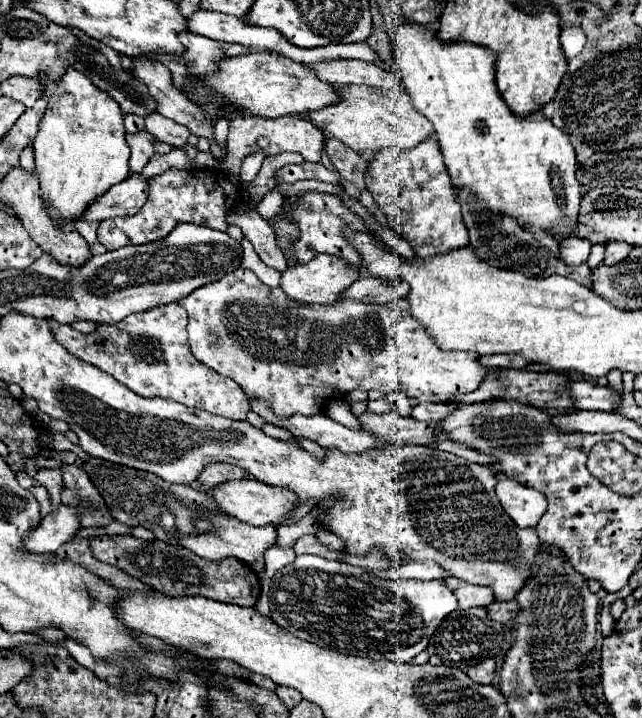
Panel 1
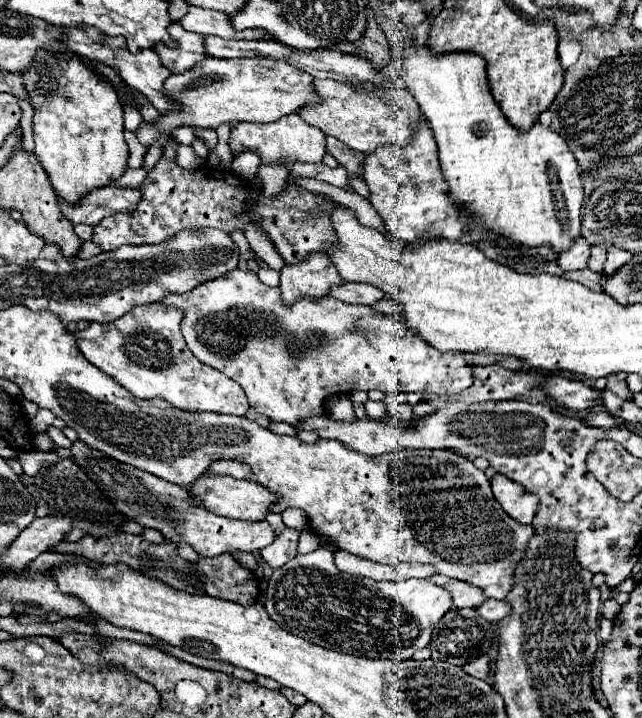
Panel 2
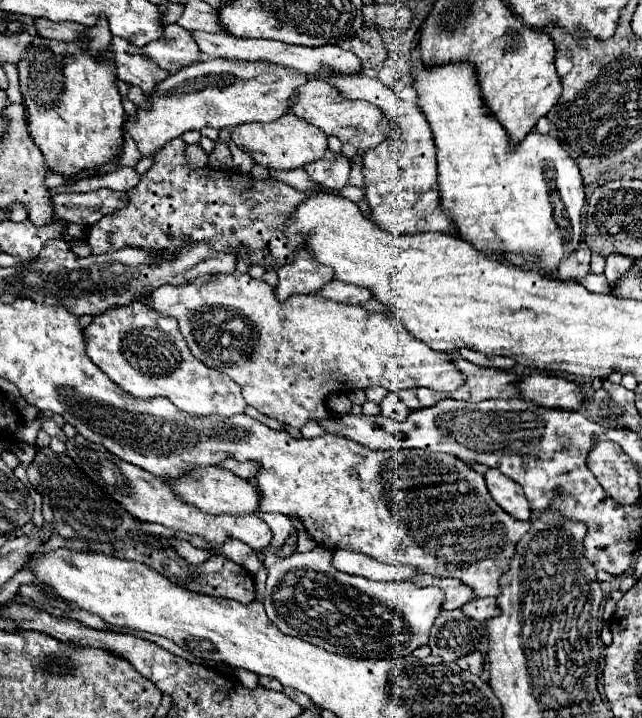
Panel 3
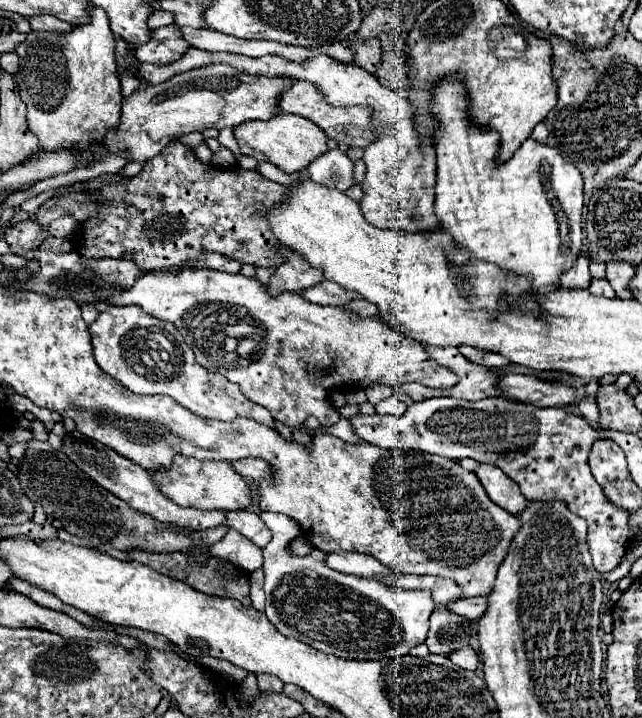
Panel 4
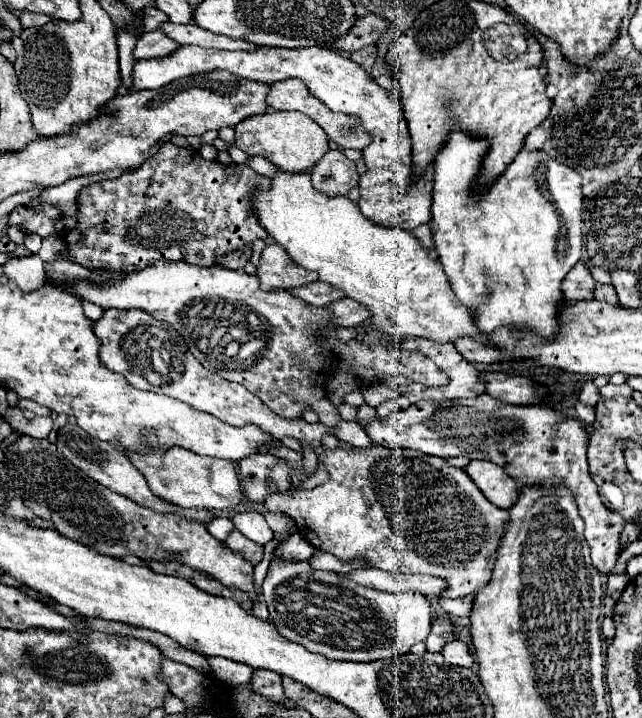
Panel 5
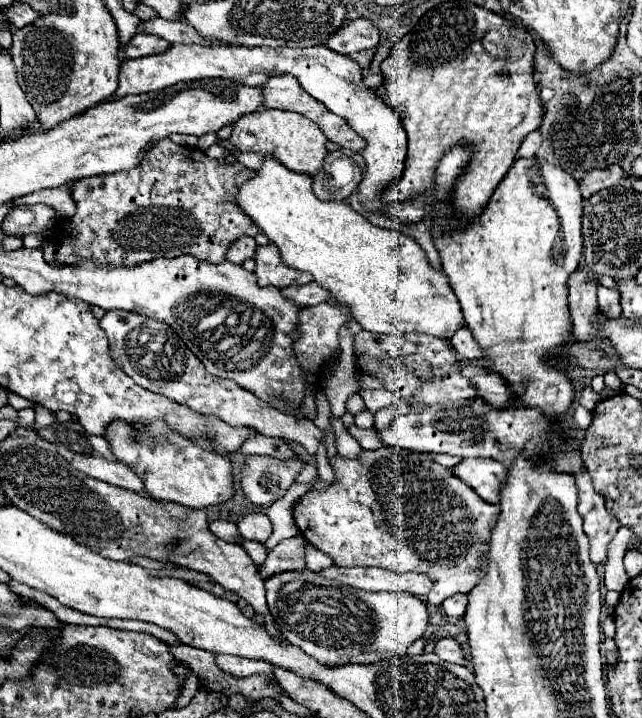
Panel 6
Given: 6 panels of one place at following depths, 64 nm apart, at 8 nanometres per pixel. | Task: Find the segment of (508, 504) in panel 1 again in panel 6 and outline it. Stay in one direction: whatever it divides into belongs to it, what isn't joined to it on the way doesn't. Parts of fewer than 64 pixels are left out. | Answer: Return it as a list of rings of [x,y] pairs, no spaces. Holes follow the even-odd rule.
[[[462,458],[454,468],[452,474],[472,486],[472,490],[486,502],[496,504],[498,488],[504,482],[506,466],[500,462],[492,462],[488,458]]]

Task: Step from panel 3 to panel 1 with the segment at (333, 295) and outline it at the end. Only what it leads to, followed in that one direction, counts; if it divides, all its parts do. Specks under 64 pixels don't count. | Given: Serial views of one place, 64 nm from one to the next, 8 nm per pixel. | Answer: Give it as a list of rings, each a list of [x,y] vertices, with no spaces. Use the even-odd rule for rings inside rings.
[[[358,278],[354,284],[350,284],[344,292],[342,298],[348,300],[358,300],[364,304],[386,304],[398,298],[404,298],[408,294],[408,284],[406,282],[392,282],[386,284],[378,278]]]

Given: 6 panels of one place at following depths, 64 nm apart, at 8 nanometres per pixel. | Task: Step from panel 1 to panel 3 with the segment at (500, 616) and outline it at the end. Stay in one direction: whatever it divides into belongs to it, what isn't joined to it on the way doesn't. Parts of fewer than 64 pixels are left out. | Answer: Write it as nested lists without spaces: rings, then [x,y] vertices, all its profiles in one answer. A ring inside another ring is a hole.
[[[476,598],[476,600],[470,600],[470,604],[464,604],[464,608],[460,610],[474,620],[488,620],[498,614],[496,598]]]

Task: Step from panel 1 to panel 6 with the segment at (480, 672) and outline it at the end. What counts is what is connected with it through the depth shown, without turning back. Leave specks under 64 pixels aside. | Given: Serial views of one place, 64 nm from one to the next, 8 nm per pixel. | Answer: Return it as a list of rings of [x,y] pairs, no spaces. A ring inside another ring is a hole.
[[[440,638],[434,644],[434,654],[438,654],[442,660],[452,664],[464,664],[464,654],[454,638]]]

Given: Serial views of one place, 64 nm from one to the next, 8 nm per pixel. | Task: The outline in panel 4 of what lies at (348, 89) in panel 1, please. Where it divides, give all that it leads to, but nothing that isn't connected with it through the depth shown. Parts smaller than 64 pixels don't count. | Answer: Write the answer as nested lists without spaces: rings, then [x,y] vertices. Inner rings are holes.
[[[304,80],[292,82],[292,86],[280,94],[278,108],[282,112],[300,114],[300,116],[312,120],[314,124],[318,124],[326,132],[328,138],[336,140],[338,144],[346,144],[350,148],[366,148],[372,140],[376,140],[374,132],[370,130],[370,110],[368,108],[358,108],[358,106],[354,106],[354,108],[334,108],[324,100],[324,96],[310,82],[304,82]]]

